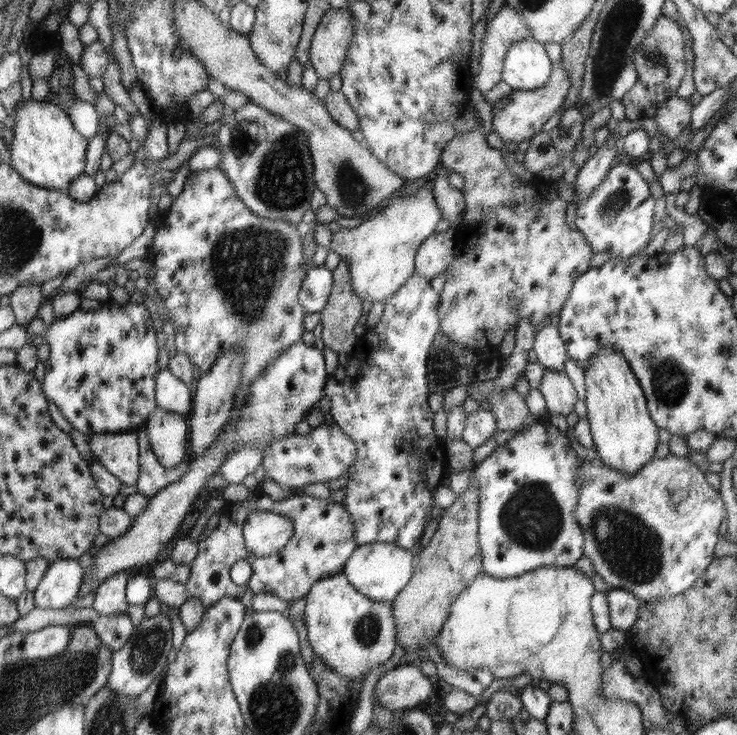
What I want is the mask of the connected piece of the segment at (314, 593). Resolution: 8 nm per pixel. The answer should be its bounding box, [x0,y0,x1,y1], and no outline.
[303,573,397,680]

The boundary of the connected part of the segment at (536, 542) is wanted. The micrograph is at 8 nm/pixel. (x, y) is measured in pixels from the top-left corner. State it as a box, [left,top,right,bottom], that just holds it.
[469,418,584,579]

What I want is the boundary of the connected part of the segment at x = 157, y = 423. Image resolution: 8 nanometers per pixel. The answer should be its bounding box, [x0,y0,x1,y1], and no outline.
[143,406,188,468]

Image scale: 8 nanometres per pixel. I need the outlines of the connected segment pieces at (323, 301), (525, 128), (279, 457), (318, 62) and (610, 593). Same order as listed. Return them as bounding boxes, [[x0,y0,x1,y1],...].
[[298,266,333,313],[492,63,570,143],[261,424,358,489],[309,5,353,80],[607,588,645,632]]

